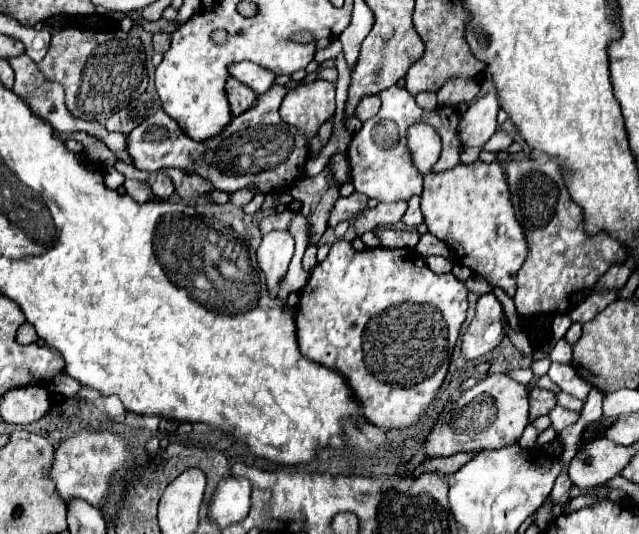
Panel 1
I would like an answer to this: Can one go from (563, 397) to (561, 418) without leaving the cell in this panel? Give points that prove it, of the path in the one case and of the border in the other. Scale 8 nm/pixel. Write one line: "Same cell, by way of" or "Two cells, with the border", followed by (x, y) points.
Two cells, with the border (557, 405), (560, 405), (561, 407), (567, 408), (568, 410), (573, 410), (579, 413)

